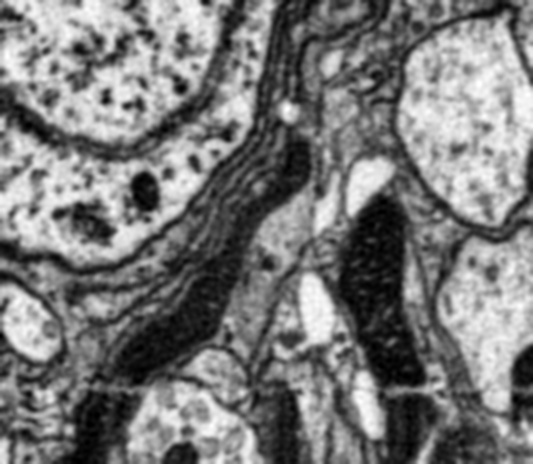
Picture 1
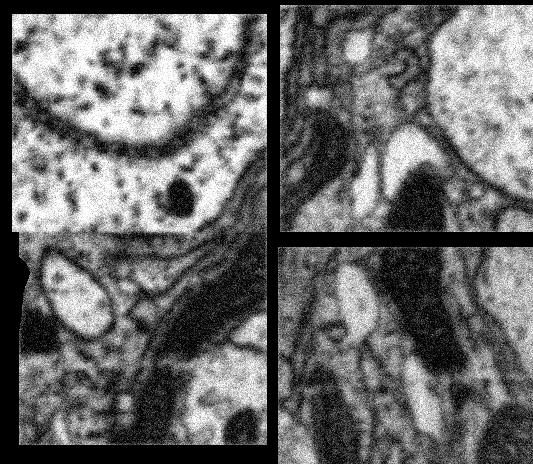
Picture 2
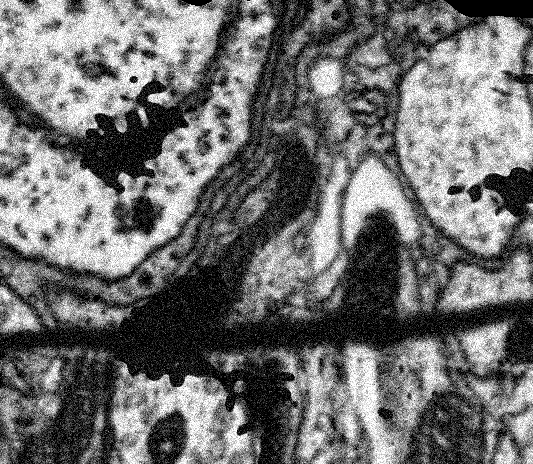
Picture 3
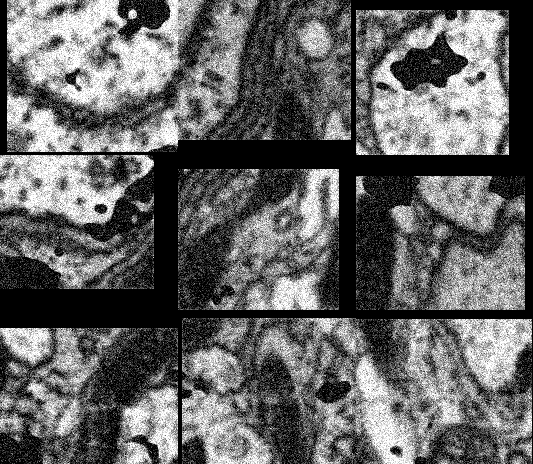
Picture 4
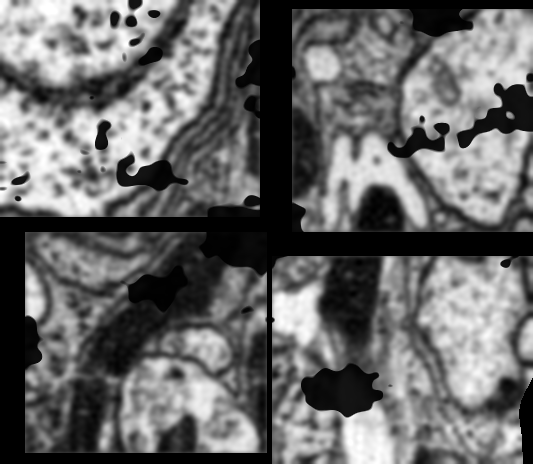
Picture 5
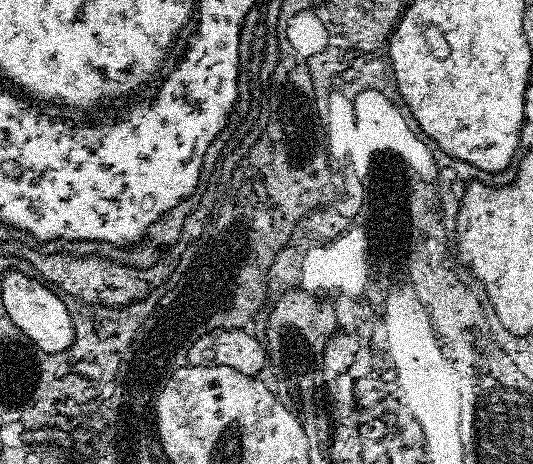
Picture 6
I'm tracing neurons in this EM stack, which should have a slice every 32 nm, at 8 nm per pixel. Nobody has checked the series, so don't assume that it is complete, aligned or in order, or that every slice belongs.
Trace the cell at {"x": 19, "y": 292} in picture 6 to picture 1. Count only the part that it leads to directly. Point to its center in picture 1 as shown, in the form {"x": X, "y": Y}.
{"x": 31, "y": 328}

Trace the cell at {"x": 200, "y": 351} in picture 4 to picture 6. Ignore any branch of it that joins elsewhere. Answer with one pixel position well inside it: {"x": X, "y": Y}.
{"x": 236, "y": 348}

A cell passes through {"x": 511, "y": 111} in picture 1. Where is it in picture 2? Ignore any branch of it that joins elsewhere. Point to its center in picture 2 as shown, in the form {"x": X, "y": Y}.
{"x": 497, "y": 84}

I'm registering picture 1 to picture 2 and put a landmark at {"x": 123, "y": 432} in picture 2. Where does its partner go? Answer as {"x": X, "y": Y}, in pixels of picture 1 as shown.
{"x": 63, "y": 455}

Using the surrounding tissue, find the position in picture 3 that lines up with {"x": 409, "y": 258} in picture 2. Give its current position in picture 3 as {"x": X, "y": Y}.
{"x": 365, "y": 310}

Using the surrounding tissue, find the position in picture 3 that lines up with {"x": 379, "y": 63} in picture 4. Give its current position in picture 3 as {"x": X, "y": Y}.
{"x": 406, "y": 75}

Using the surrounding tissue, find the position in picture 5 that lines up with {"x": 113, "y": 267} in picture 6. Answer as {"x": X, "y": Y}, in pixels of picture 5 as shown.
{"x": 93, "y": 242}

